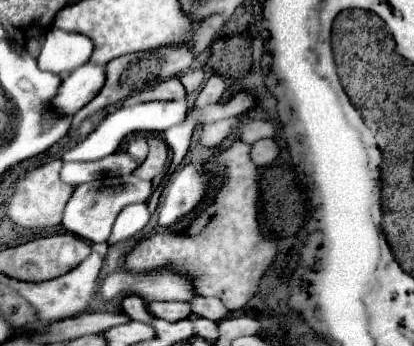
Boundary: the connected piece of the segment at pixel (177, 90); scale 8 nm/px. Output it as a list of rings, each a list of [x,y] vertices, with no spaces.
[[[172,77],[168,81],[162,81],[154,89],[148,89],[148,91],[142,91],[142,93],[128,97],[126,105],[146,103],[146,101],[176,101],[176,99],[184,99],[184,97],[186,97],[186,91],[184,91],[182,83],[176,77]]]

